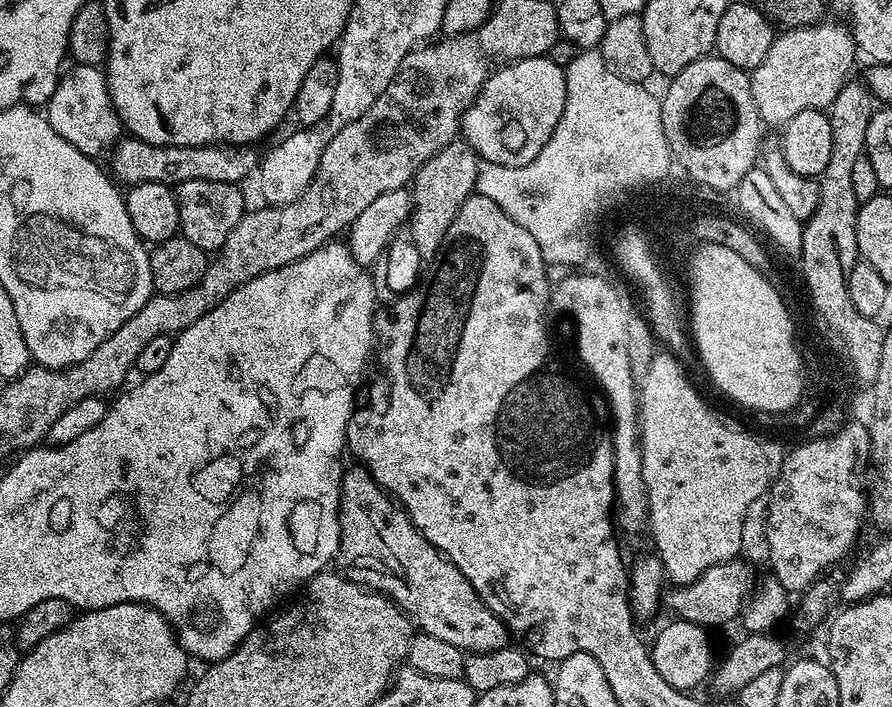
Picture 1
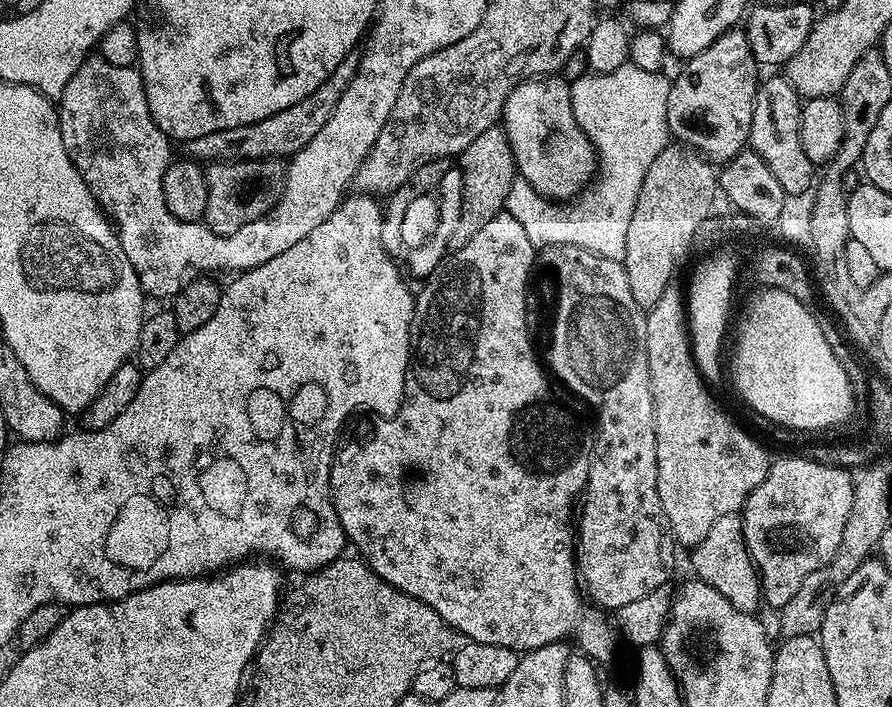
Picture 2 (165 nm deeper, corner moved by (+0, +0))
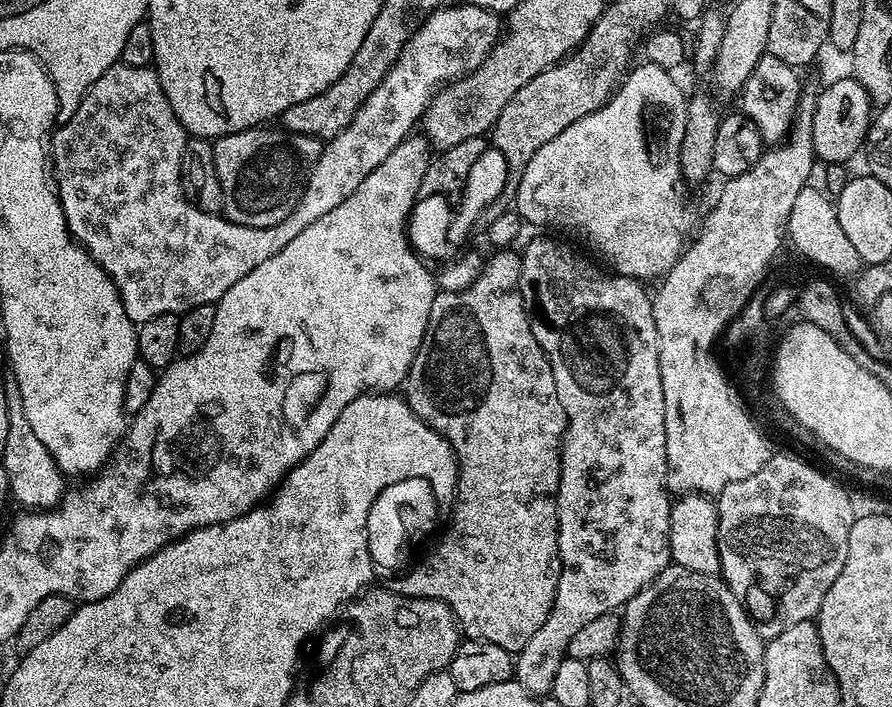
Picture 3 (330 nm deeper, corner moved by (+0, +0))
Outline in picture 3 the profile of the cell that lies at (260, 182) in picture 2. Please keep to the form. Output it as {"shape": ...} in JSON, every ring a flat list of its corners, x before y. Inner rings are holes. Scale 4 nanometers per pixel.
{"shape":[[276,126,247,128,211,141,214,170,218,170,218,182,222,182,222,212,233,224,251,228,278,226,278,222,285,220,296,209,308,176,318,162,321,141,313,136,272,127]]}

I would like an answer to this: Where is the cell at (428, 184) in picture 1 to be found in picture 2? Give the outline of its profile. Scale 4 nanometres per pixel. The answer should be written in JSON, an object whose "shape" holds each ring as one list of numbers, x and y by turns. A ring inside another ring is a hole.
{"shape":[[503,127,482,130,482,134,478,134,478,138,474,138,474,142,470,142,470,146,460,153,458,167,464,176,464,189,454,244,456,248,461,248,470,242,470,238,474,238,474,234,478,234,478,230,482,230,482,226,486,226,486,222,490,222,490,218,505,211,507,194,518,179,516,156,512,153,512,143,508,141]]}

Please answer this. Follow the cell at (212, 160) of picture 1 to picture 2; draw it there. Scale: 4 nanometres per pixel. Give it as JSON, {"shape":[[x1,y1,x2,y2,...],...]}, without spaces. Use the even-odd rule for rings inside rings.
{"shape":[[355,55,347,56,338,62,338,70,314,90,302,102,294,102,294,106,286,106,286,110,278,110,278,114,270,114,270,118,262,118,262,122,250,122,246,126,230,126,230,130,214,130,214,134,202,134,202,138,187,141,187,155,197,162,238,162,239,160,274,160,291,158,298,150,330,122,330,114,334,114,334,106,338,106,338,98,346,94,350,82,356,73,358,63]]}

